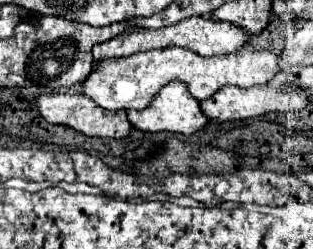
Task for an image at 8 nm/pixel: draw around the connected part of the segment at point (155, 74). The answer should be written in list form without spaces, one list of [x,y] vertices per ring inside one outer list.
[[[243,45],[235,53],[213,57],[203,57],[181,47],[167,47],[157,51],[135,53],[131,57],[101,61],[99,69],[95,69],[83,81],[83,93],[103,109],[145,109],[151,103],[153,95],[169,81],[185,81],[189,93],[195,99],[205,101],[227,85],[233,87],[263,85],[269,83],[277,73],[279,55],[267,49],[255,49],[251,45]]]

